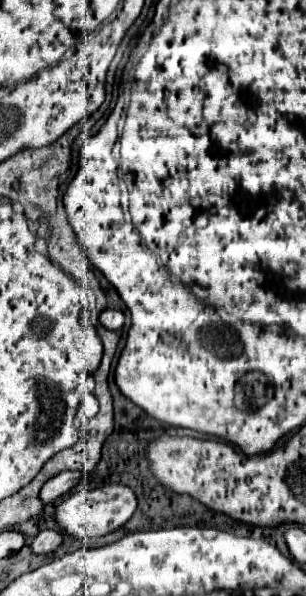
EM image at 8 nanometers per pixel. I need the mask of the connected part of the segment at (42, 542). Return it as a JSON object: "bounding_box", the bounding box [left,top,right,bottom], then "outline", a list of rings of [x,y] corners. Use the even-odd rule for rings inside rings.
{"bounding_box":[30,530,62,554],"outline":[[[42,530],[30,544],[30,550],[34,554],[50,554],[54,552],[62,542],[62,534],[56,530]]]}

